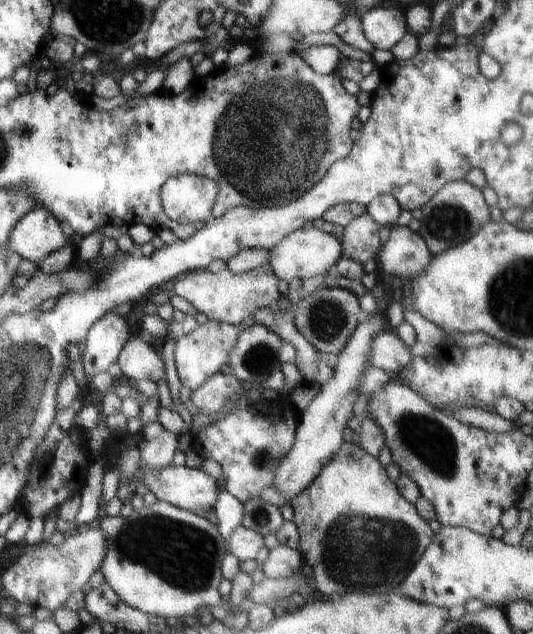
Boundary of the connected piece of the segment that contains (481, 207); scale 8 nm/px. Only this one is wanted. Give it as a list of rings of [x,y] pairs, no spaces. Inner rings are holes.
[[[450,181],[424,207],[420,208],[420,229],[418,233],[426,242],[433,256],[458,247],[480,231],[490,218],[490,207],[484,201],[482,190],[462,181]]]

